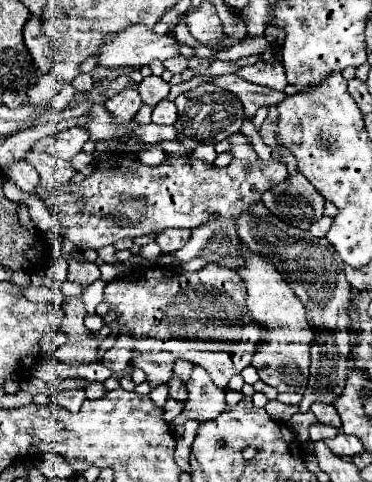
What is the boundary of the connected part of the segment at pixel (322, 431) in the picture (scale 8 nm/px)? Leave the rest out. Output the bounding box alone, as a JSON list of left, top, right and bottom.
[310,422,338,440]

